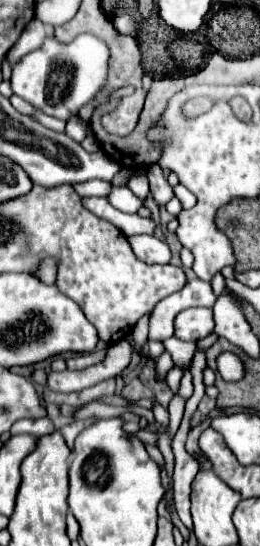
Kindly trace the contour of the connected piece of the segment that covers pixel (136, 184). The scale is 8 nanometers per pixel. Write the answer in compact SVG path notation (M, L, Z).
M133 173L133 175L129 177L127 187L129 187L137 197L144 200L149 194L149 183L147 183L147 177L145 177L145 175L137 175L137 173Z

